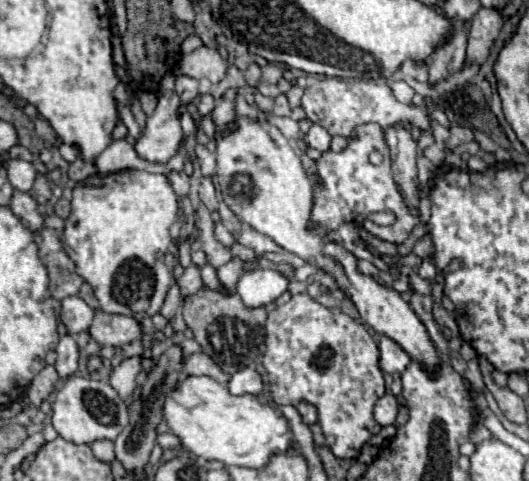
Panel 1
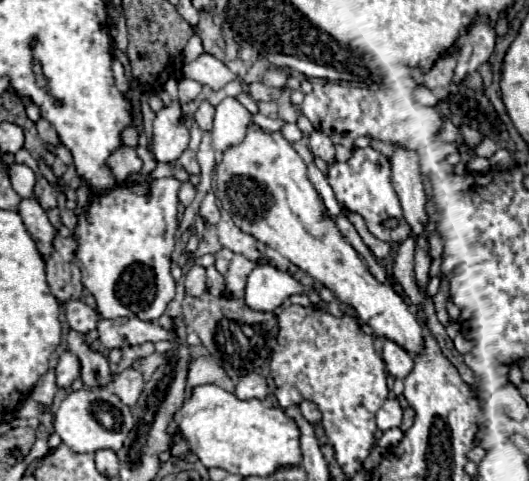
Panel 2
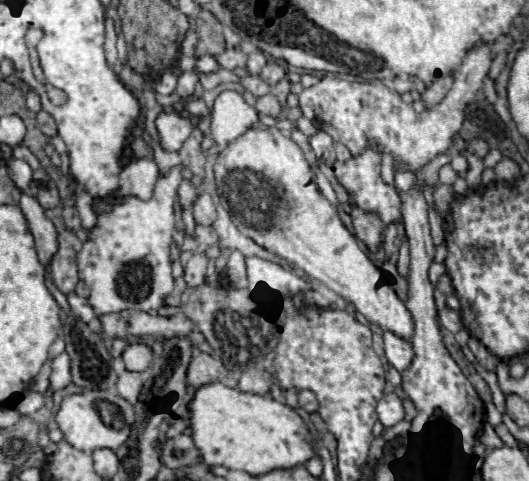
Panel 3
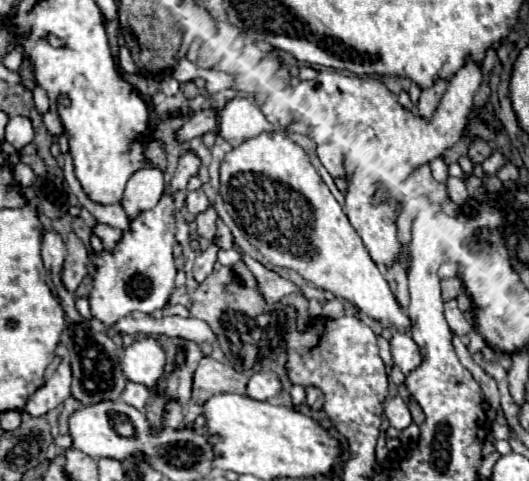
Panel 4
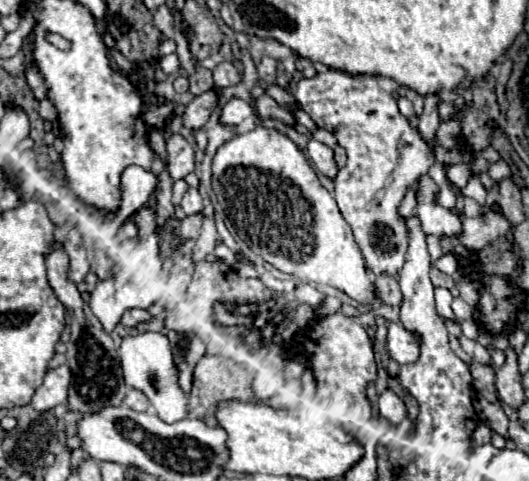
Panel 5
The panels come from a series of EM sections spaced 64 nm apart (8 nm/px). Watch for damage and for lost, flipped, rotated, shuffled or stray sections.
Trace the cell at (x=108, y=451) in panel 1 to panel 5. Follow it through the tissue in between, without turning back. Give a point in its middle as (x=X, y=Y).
(x=112, y=473)

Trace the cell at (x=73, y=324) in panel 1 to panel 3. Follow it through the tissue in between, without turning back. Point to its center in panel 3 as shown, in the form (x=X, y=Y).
(x=79, y=306)

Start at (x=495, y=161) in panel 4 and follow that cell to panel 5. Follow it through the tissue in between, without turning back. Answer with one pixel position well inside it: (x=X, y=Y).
(x=499, y=171)

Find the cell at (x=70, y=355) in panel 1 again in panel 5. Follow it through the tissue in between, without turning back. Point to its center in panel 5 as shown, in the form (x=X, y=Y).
(x=54, y=390)

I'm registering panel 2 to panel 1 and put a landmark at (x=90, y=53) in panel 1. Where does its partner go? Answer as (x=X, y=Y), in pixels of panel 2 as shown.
(x=92, y=58)

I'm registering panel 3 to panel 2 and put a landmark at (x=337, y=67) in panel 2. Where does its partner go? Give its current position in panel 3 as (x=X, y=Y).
(x=335, y=62)

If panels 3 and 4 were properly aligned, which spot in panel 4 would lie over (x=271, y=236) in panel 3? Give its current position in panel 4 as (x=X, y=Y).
(x=275, y=240)

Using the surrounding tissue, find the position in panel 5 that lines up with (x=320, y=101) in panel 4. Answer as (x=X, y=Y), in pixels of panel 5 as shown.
(x=321, y=101)

